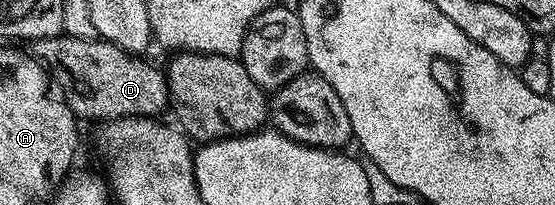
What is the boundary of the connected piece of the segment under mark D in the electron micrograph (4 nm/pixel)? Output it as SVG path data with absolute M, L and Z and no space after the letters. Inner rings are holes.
M65 34L35 40L32 48L34 59L44 65L61 99L74 111L79 121L105 122L119 120L122 116L154 118L162 114L158 112L165 108L167 111L170 91L166 73L161 67L157 68L156 65L142 60L146 58L141 55L125 52L101 38L85 40Z

